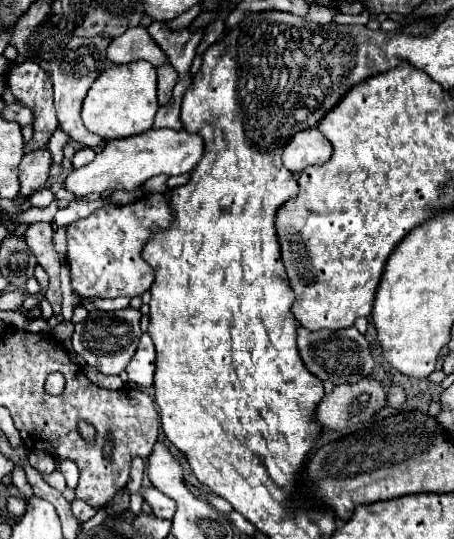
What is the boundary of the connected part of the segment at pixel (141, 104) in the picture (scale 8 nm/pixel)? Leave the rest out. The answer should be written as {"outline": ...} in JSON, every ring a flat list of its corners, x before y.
{"outline":[[146,60,110,66,92,84,84,98,82,122,92,132,106,140,128,138,142,134,152,128,154,116,158,112,156,100,156,68]]}

